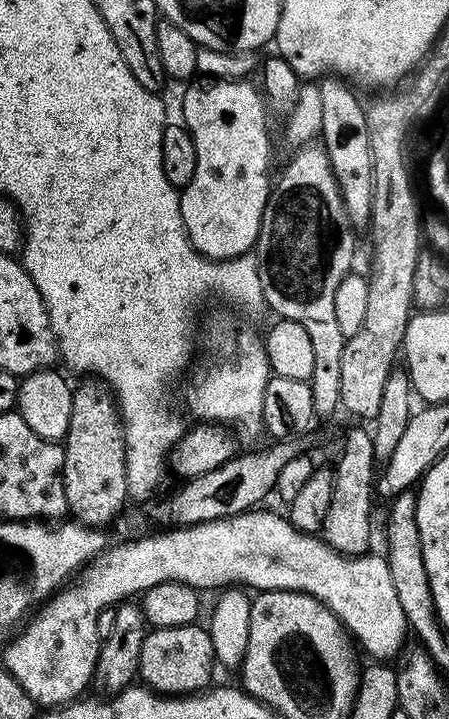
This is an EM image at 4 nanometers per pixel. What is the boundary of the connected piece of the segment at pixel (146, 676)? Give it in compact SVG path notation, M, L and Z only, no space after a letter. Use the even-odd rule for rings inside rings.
M196 622L169 628L153 627L142 642L138 676L157 694L195 694L205 691L213 683L212 668L215 664L216 655L207 627Z

